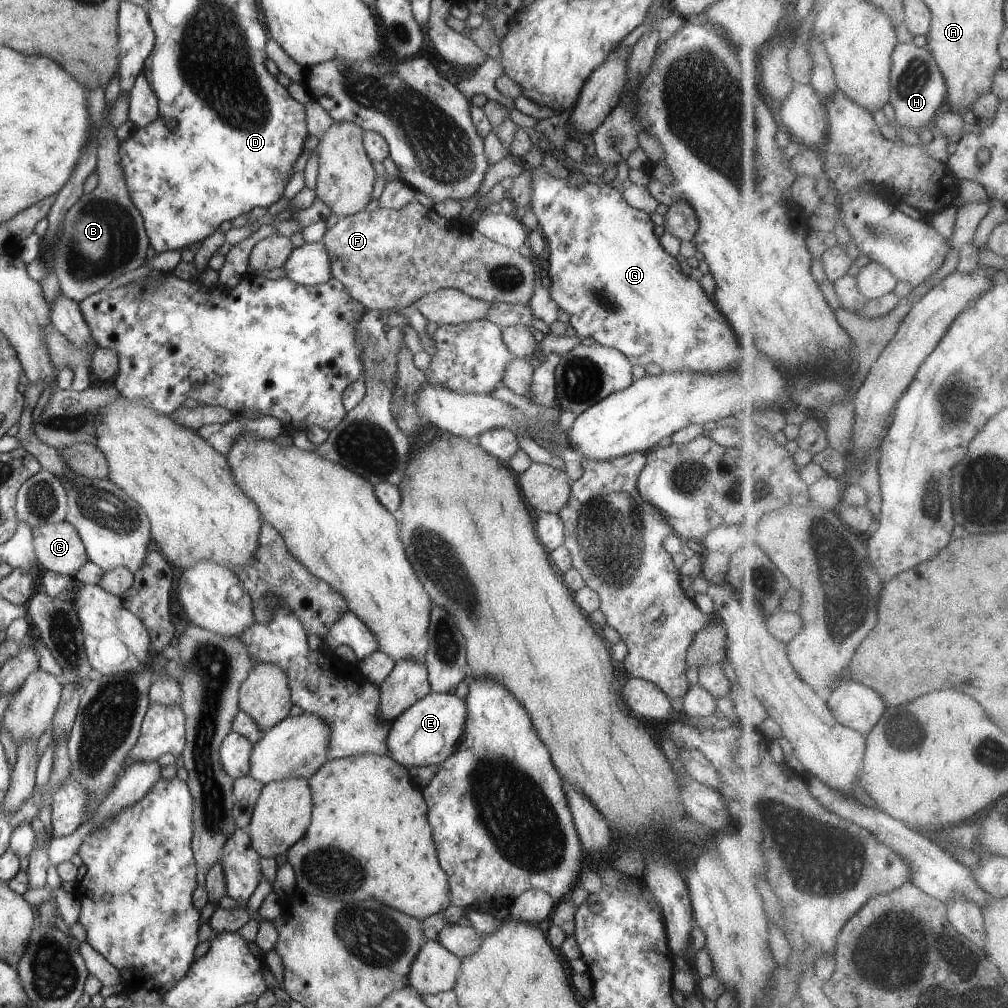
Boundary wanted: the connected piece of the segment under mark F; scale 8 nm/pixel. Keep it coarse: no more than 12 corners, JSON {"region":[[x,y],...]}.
{"region":[[416,200],[321,241],[365,311],[526,304],[532,259]]}

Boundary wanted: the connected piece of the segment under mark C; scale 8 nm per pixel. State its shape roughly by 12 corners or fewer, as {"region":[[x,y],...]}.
{"region":[[68,521],[33,530],[37,562],[74,578],[89,560]]}

